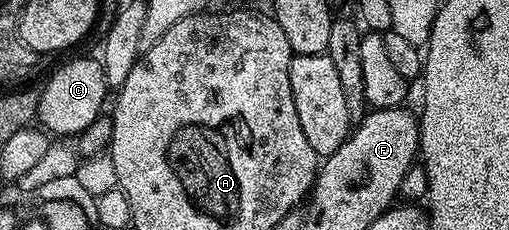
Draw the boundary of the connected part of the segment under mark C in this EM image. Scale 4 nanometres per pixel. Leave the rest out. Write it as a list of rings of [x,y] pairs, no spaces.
[[[79,57],[76,61],[67,61],[48,79],[47,86],[42,86],[39,95],[38,124],[56,138],[74,138],[83,133],[85,127],[99,120],[104,112],[103,100],[106,99],[107,92],[109,86],[103,74],[102,60],[95,58],[94,61],[91,57]]]

